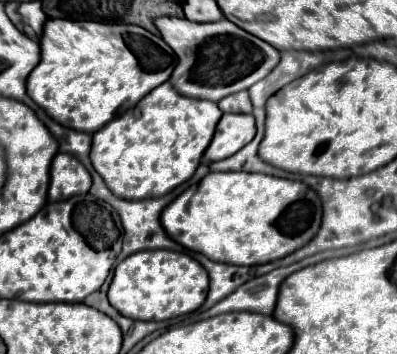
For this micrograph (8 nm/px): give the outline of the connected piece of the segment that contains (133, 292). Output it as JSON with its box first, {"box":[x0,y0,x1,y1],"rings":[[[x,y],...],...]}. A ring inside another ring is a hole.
{"box":[108,251,208,321],"rings":[[[138,251],[114,269],[108,301],[128,319],[166,321],[196,311],[204,303],[206,293],[208,273],[190,255],[176,251]]]}

